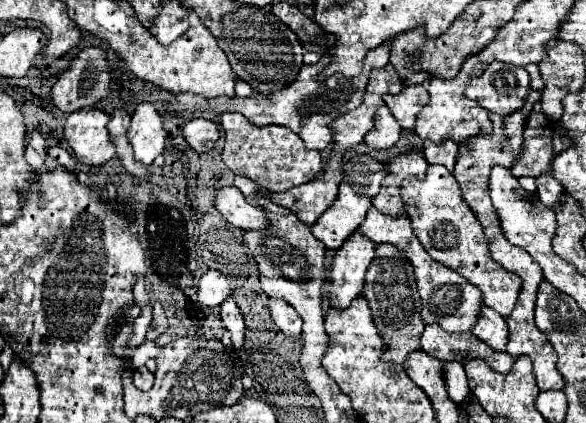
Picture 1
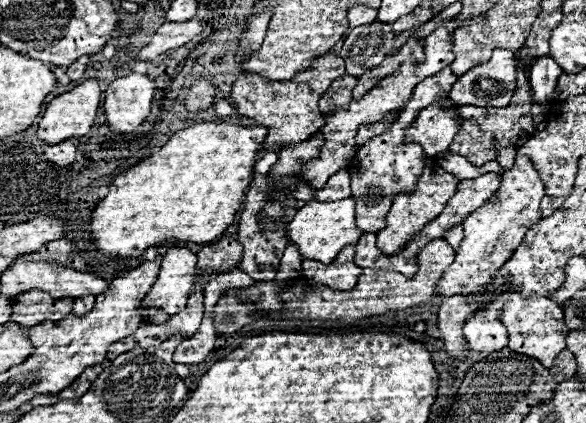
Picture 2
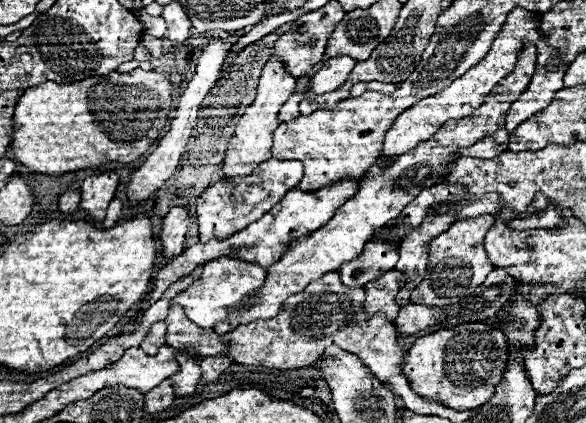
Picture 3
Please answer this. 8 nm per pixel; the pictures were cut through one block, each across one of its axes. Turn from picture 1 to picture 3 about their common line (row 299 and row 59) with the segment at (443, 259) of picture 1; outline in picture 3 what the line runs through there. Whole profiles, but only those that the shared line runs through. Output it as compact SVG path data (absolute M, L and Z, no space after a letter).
M514 8L506 22L502 24L502 30L498 32L498 36L492 42L490 52L484 56L482 62L478 62L476 66L472 66L464 76L456 78L456 82L452 82L450 86L446 86L442 92L428 96L420 102L416 102L414 106L410 106L408 110L404 110L394 124L390 126L390 130L386 132L386 138L382 142L382 150L380 156L382 158L390 158L390 156L402 156L408 150L416 148L420 142L432 138L432 134L436 134L436 130L448 122L448 120L456 120L456 118L466 118L468 114L472 114L478 106L484 104L486 96L490 94L492 86L496 86L502 78L506 78L518 60L518 54L522 50L524 44L538 44L540 40L548 40L546 34L542 34L540 30L540 12L530 12L524 8Z

